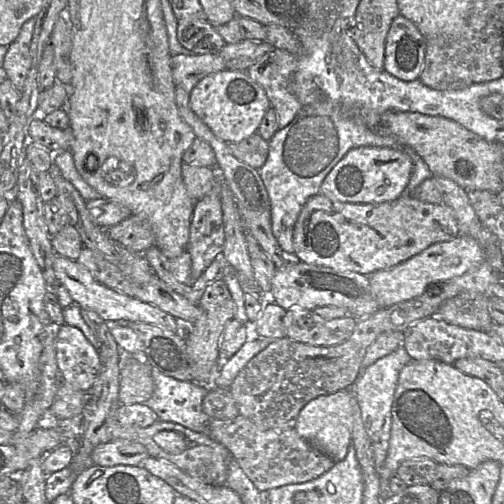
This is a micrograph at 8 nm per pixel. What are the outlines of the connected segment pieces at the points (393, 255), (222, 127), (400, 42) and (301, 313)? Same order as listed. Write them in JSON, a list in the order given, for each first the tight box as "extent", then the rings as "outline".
[{"extent":[293,193,460,276],"outline":[[[318,193],[301,209],[293,229],[293,247],[294,254],[302,262],[369,276],[411,258],[434,243],[450,241],[460,235],[455,213],[444,204],[422,202],[408,194],[383,203],[345,203]]]},{"extent":[190,69,270,144],"outline":[[[225,69],[205,76],[196,84],[190,92],[190,107],[219,139],[231,144],[257,133],[270,102],[247,71]]]},{"extent":[383,15,425,81],"outline":[[[398,15],[386,36],[383,70],[402,81],[418,80],[425,53],[425,37],[412,21]]]},{"extent":[283,308,357,347],"outline":[[[304,308],[286,310],[283,318],[285,337],[311,346],[330,347],[346,342],[356,325],[357,319],[351,315],[326,320]]]}]

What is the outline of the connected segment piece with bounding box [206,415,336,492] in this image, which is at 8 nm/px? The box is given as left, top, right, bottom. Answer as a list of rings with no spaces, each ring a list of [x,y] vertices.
[[[241,415],[225,420],[211,419],[206,433],[229,451],[259,492],[313,480],[336,464],[301,438],[294,428],[265,430]]]

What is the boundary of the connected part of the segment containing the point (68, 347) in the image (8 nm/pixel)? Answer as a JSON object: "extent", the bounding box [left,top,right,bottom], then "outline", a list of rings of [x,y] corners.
{"extent":[57,324,101,391],"outline":[[[69,324],[58,328],[57,368],[60,379],[77,390],[89,391],[101,369],[98,350],[82,331]]]}

